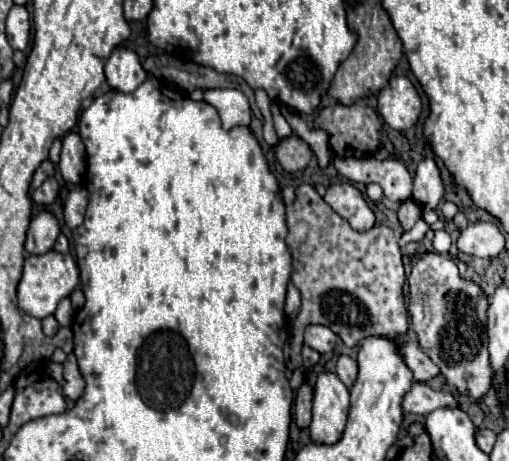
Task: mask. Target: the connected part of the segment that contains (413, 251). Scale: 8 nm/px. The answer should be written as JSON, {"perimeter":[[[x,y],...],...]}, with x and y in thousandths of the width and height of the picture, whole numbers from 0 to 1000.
{"perimeter":[[[802,527],[790,549],[813,562],[809,592],[802,601],[806,657],[802,675],[809,683],[809,705],[821,727],[829,761],[864,796],[880,835],[896,839],[923,874],[939,874],[959,852],[967,805],[959,787],[959,727],[955,727],[955,636],[927,610],[900,597],[900,579],[888,562],[837,549],[821,527]]]}

